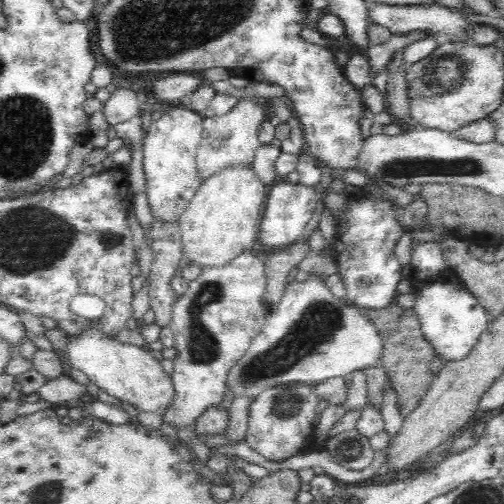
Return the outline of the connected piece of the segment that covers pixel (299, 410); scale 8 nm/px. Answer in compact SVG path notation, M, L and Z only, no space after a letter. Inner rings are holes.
M284 384L272 387L253 398L248 406L245 442L248 446L268 460L280 460L300 453L314 444L314 410L318 397L312 386L304 384Z

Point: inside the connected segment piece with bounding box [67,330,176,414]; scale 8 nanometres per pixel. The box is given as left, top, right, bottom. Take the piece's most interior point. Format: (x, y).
(126, 372)

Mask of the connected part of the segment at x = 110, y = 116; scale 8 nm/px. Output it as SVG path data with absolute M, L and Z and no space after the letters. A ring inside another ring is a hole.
M119 85L102 107L111 126L130 120L140 111L141 104L141 96L132 91L129 85Z

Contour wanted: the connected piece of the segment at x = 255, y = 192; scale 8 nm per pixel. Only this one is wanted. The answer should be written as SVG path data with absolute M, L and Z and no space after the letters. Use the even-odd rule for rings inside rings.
M228 167L218 174L212 175L205 183L200 185L192 200L188 202L184 214L180 216L180 253L181 262L196 264L200 270L208 267L226 266L232 259L240 256L244 251L252 249L257 241L257 234L262 218L263 206L267 200L268 191L260 183L260 179L251 167Z

